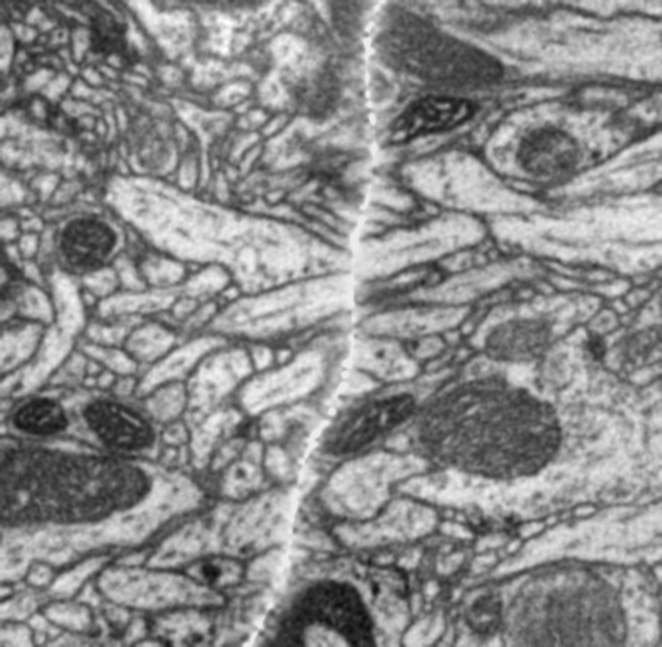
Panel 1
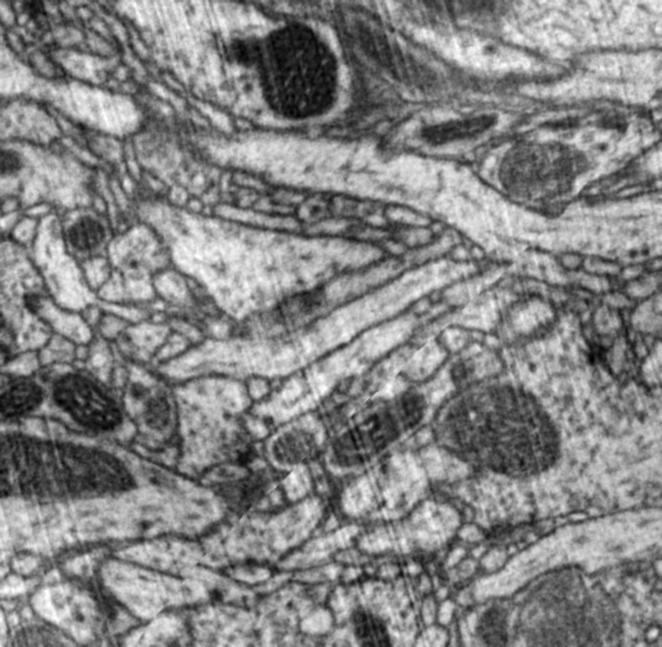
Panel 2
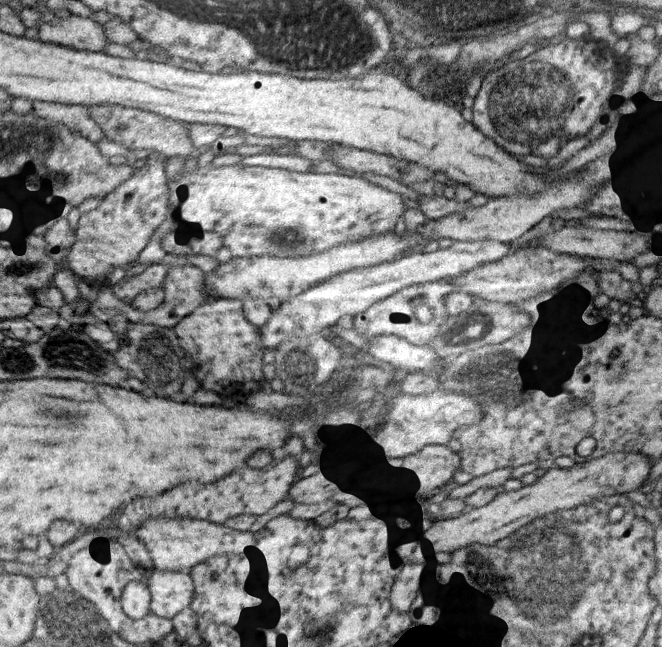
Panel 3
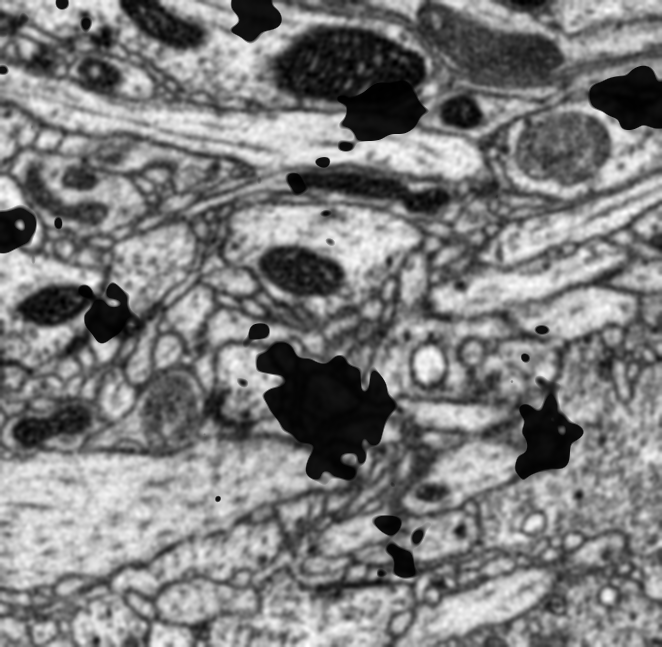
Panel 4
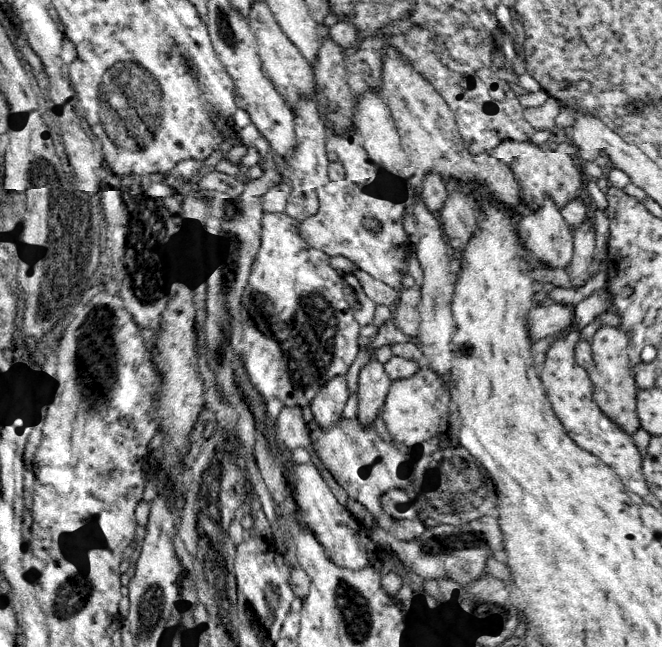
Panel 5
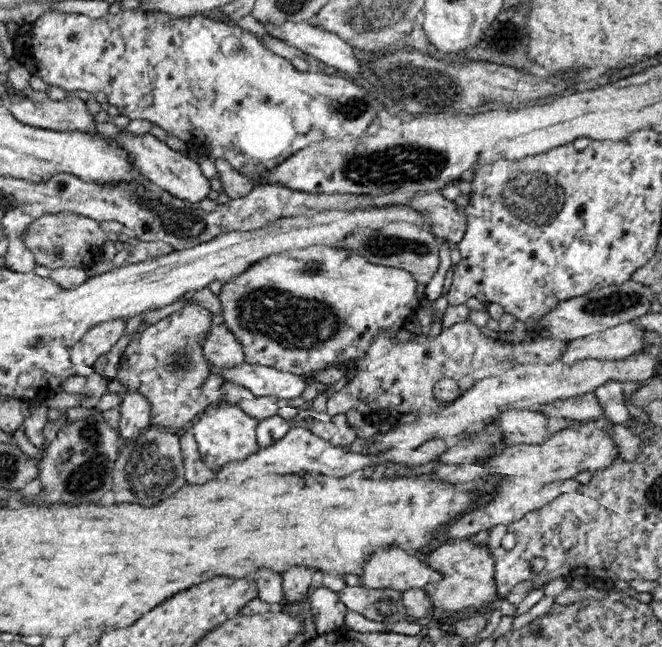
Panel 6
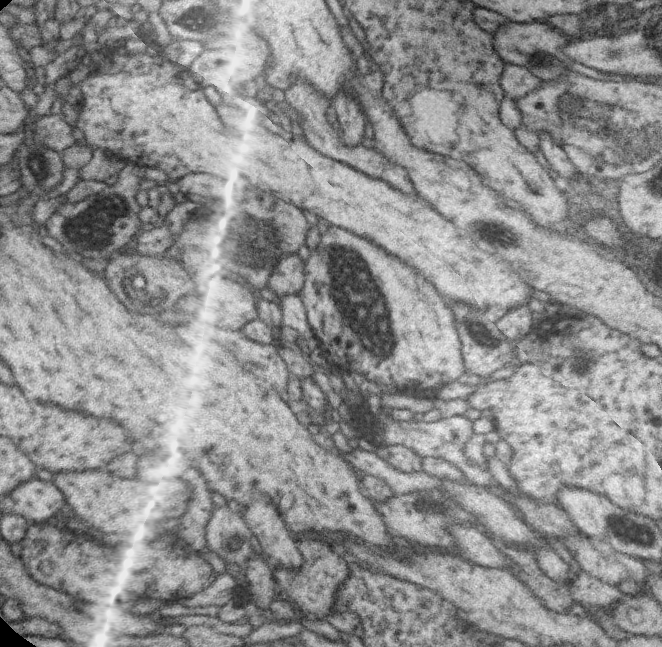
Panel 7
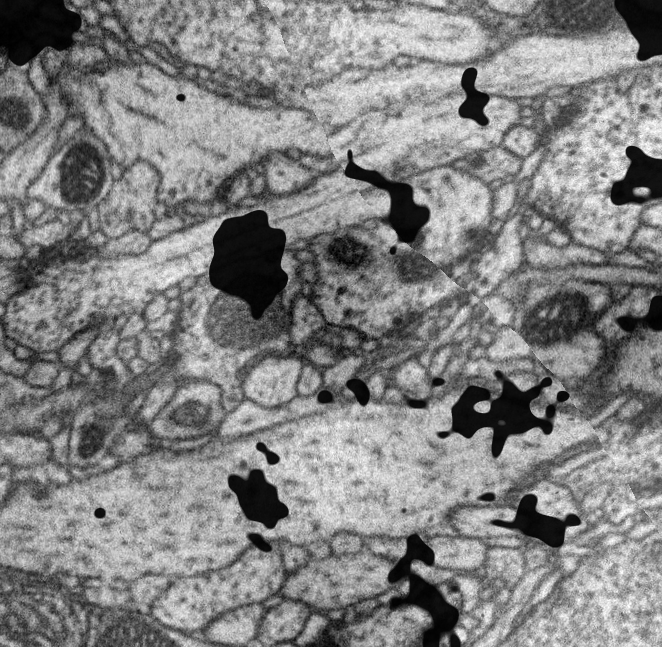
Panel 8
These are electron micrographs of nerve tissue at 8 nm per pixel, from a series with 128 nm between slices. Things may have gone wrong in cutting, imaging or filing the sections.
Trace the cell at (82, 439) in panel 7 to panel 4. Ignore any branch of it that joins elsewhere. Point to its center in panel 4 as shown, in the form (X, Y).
(221, 558)

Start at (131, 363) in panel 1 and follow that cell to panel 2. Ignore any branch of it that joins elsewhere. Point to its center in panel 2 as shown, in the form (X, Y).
(71, 326)

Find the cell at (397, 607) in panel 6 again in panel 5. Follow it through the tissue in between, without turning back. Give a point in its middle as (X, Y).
(578, 268)

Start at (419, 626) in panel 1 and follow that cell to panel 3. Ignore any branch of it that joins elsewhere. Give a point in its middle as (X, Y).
(412, 574)

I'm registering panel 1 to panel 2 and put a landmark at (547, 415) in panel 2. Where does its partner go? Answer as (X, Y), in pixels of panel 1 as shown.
(545, 410)

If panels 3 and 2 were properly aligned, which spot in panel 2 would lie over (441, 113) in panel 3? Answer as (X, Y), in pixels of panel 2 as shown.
(447, 167)

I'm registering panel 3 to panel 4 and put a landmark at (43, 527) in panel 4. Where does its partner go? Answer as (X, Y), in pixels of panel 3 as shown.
(45, 464)

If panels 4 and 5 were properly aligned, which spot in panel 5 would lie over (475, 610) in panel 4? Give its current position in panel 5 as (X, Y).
(589, 138)

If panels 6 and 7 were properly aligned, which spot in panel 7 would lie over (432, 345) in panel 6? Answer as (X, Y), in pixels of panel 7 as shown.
(428, 420)

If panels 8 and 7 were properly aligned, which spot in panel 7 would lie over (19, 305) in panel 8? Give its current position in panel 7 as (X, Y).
(101, 89)

